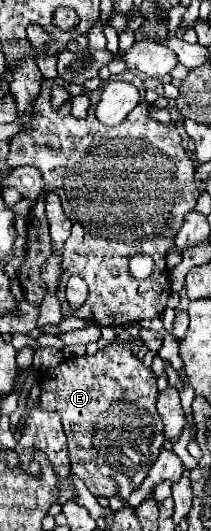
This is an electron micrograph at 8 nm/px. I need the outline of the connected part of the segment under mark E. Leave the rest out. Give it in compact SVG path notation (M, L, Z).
M113 341L95 355L61 361L45 371L41 407L59 411L69 447L71 473L83 479L95 497L119 497L125 503L143 483L165 441L155 409L157 377L131 351L129 343Z

